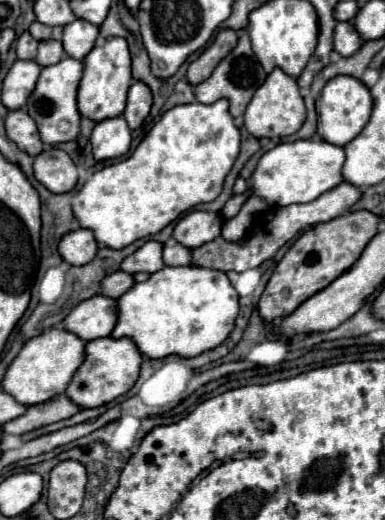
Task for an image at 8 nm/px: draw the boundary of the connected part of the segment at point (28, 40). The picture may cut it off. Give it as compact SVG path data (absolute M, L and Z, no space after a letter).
M23 32L17 38L17 58L19 60L35 60L37 46L39 46L39 42L33 40L33 36L29 32Z

